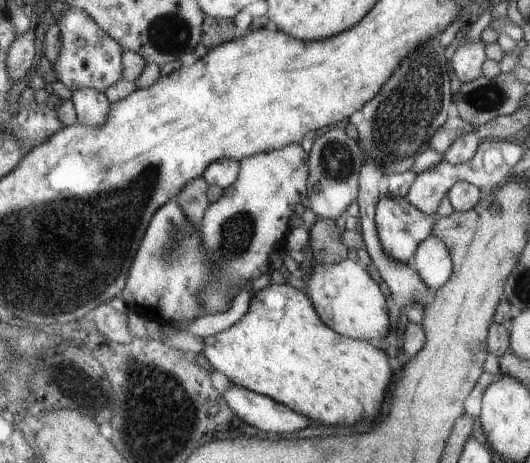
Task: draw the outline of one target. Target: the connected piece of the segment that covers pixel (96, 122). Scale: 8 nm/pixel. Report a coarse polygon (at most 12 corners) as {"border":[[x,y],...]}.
{"border":[[77,89],[71,100],[77,122],[97,129],[107,121],[104,93]]}

